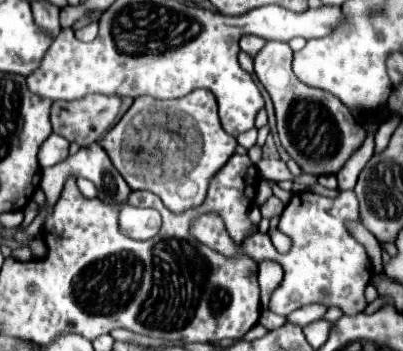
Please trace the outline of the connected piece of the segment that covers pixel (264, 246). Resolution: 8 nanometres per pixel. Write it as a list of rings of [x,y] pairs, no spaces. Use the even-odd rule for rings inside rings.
[[[353,190],[341,192],[337,198],[325,198],[325,196],[315,194],[315,192],[301,192],[301,194],[293,194],[293,198],[287,204],[287,208],[283,210],[281,220],[279,220],[279,226],[277,226],[283,234],[287,234],[293,240],[293,248],[287,254],[279,254],[275,250],[275,246],[271,244],[269,234],[261,234],[261,232],[249,236],[247,240],[243,240],[237,246],[231,240],[231,236],[227,234],[221,217],[213,212],[207,212],[207,214],[197,216],[195,220],[191,220],[191,234],[201,244],[207,244],[211,250],[217,250],[219,254],[223,254],[227,258],[233,258],[233,256],[243,254],[243,256],[249,256],[255,262],[273,260],[273,262],[281,264],[281,268],[283,268],[283,280],[275,288],[275,292],[271,294],[271,302],[269,302],[269,310],[275,312],[275,314],[289,316],[293,310],[297,310],[301,306],[307,306],[307,304],[327,304],[327,308],[337,306],[337,308],[343,310],[343,314],[355,316],[355,314],[363,312],[365,306],[367,306],[363,292],[365,292],[365,286],[371,280],[371,262],[369,262],[369,256],[367,256],[365,248],[347,232],[345,220],[359,220],[359,202],[357,202],[357,196],[355,196]]]

